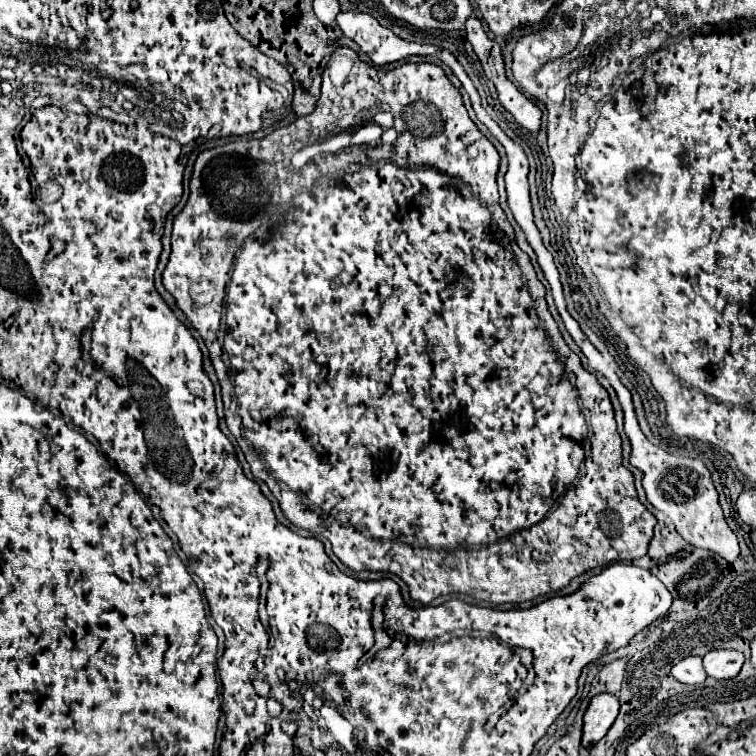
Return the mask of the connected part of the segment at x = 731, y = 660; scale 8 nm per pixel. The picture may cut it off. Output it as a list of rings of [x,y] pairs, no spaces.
[[[713,649],[703,657],[703,665],[709,677],[715,679],[733,679],[741,667],[745,657],[733,649]]]

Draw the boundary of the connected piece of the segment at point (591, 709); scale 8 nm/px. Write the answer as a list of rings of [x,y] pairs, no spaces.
[[[609,693],[595,695],[585,711],[585,725],[583,725],[583,747],[595,745],[599,739],[605,737],[609,727],[619,715],[619,699]]]

